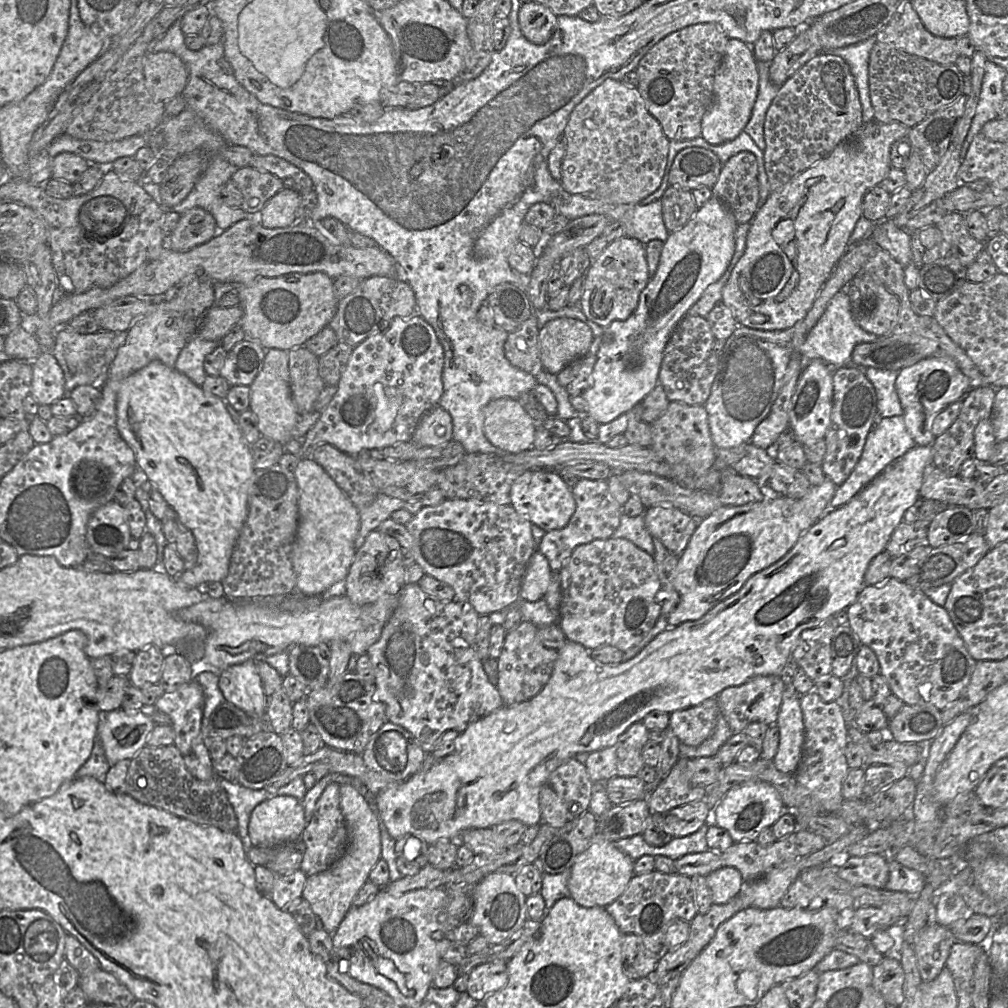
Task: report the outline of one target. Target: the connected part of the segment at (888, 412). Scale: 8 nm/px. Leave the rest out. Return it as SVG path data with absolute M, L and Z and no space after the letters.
M863 369L874 386L877 397L877 412L883 417L903 416L903 408L895 388L899 371Z

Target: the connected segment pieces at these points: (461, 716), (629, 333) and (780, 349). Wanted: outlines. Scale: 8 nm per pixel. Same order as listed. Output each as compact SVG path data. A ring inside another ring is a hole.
M407 583L398 593L398 605L385 624L377 642L369 647L366 654L369 656L375 673L375 686L378 699L385 704L387 720L408 730L418 741L426 754L430 754L442 737L449 730L459 733L476 720L490 714L504 705L498 689L492 685L484 671L482 660L477 652L477 633L479 630L479 614L468 604L458 601L442 602L426 594L418 583Z
M712 196L701 208L697 209L694 216L687 222L687 224L685 226L683 226L682 228L680 228L680 229L678 229L674 232L671 232L669 234L668 239L665 241L664 246L662 248L657 270L656 270L655 274L650 278L650 280L649 280L647 286L645 287L645 289L641 292L640 297L639 297L638 306L635 309L635 311L631 314L631 316L628 319L624 320L624 321L620 321L620 320L613 321L613 322L610 323L610 325L608 327L605 328L604 334L602 335L602 342L601 342L599 351L596 355L596 362L595 362L595 365L593 367L592 374L591 374L591 384L590 384L589 388L583 393L583 397L584 397L584 399L586 400L586 402L588 404L588 412L587 412L587 414L577 414L577 415L588 415L593 420L595 420L599 425L609 423L609 422L615 420L616 418L618 418L619 416L621 416L622 414L627 413L628 411L632 410L637 404L639 404L643 400L643 398L645 396L647 396L654 389L654 387L658 384L658 375L659 375L661 361L662 361L662 358L663 358L663 355L664 355L664 349L665 349L665 347L668 343L668 340L669 340L672 332L674 331L676 326L679 324L679 322L683 319L683 317L687 314L688 310L701 297L701 295L706 290L706 288L709 285L711 285L712 283L718 281L721 278L721 276L724 274L724 272L726 271L727 267L729 266L729 264L731 262L731 259L733 257L733 254L735 252L735 232L736 232L737 227L738 227L738 223L737 223L734 215L732 214L732 212L722 202L720 202L717 198Z
M738 326L726 340L723 353L717 358L717 372L709 397L703 405L707 415L712 441L716 447L714 465L729 467L731 448L748 443L758 424L769 414L782 387L783 379L792 356L792 329L764 331Z

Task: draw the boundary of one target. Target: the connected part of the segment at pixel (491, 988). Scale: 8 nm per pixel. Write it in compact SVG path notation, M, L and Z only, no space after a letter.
M495 960L480 964L468 974L465 992L478 1002L482 1002L488 995L501 989L507 980L506 960Z

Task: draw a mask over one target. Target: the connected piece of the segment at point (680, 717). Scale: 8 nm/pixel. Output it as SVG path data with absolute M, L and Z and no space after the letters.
M709 698L690 708L670 714L669 727L680 743L698 746L715 730L720 709L716 698Z

